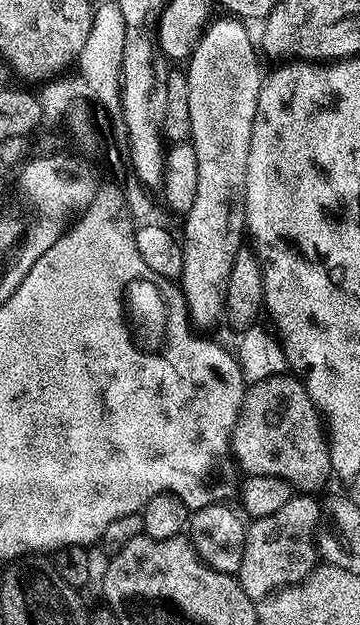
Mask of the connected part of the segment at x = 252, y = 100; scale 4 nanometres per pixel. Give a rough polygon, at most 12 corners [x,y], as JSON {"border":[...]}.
{"border":[[236,16],[184,71],[195,200],[179,289],[197,328],[223,314],[258,51]]}

